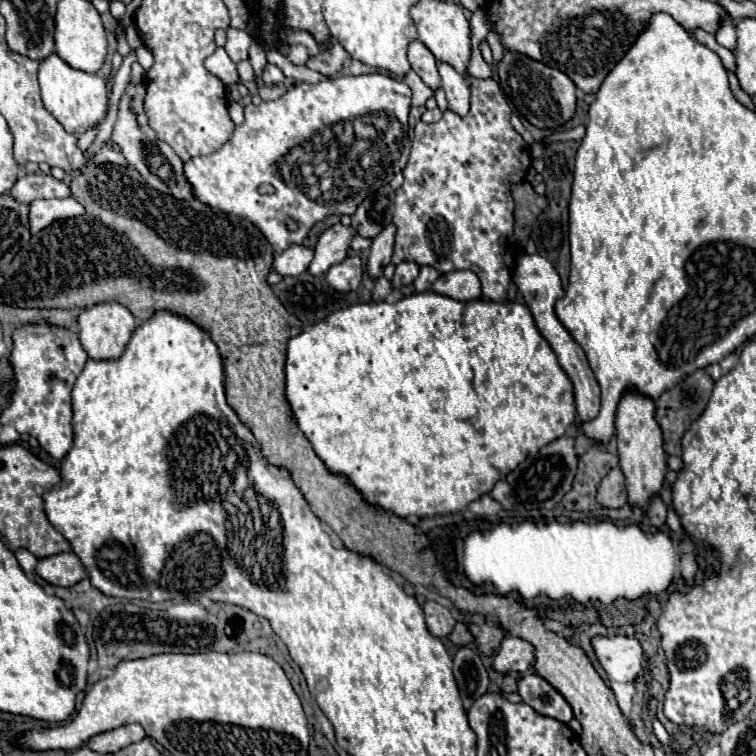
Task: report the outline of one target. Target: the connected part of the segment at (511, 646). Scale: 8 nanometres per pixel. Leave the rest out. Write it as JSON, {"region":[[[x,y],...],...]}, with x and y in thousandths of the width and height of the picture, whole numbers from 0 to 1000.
{"region":[[[671,841],[660,857],[660,862],[652,868],[652,884],[660,889],[697,889],[708,876],[708,857],[684,844],[684,841]]]}

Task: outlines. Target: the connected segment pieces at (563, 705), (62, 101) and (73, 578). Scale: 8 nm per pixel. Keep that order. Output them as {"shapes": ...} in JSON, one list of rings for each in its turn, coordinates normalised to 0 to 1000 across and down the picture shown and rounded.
{"shapes":[[[[694,892],[684,902],[684,915],[694,931],[700,931],[708,942],[734,950],[745,958],[758,952],[758,939],[753,929],[713,892]]],[[[67,71],[52,85],[52,114],[60,143],[73,159],[83,164],[91,177],[110,177],[123,167],[131,167],[142,151],[142,114],[128,98],[115,98],[94,90],[75,71]]],[[[81,730],[73,735],[54,738],[46,749],[46,757],[57,767],[62,767],[65,772],[73,772],[73,775],[99,775],[102,770],[107,770],[115,762],[110,746],[104,743],[104,738],[97,730]]]]}

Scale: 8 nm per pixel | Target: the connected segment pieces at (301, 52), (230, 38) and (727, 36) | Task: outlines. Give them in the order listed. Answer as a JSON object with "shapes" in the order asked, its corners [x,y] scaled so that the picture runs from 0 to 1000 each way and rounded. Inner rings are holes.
{"shapes":[[[[393,58],[393,61],[385,61],[385,66],[377,71],[377,77],[385,82],[385,85],[393,85],[393,87],[401,87],[406,82],[406,63]]],[[[300,37],[300,56],[298,56],[298,66],[306,74],[308,82],[319,82],[327,79],[327,66],[332,61],[335,50],[324,42],[324,40],[313,40],[313,37]]],[[[959,26],[956,32],[954,32],[954,37],[951,37],[951,42],[946,45],[946,53],[954,58],[954,61],[959,61],[959,63],[972,63],[972,34],[970,34],[970,29],[967,26]]]]}

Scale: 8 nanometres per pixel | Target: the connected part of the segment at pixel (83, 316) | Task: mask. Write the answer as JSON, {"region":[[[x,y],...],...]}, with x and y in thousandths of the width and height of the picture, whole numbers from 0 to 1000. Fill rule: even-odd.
{"region":[[[128,402],[104,415],[104,452],[123,476],[152,476],[163,468],[176,437],[176,415],[155,402]]]}

